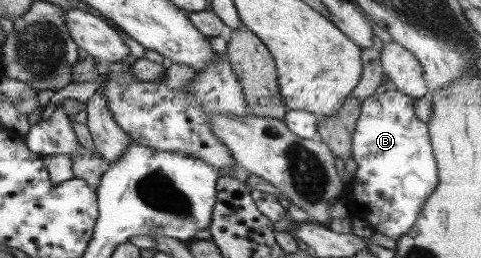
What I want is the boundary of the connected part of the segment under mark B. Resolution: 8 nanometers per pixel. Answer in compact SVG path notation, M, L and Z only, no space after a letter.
M388 90L380 94L374 92L366 96L364 100L360 102L360 112L358 114L356 124L354 124L355 128L351 139L352 155L350 159L354 160L356 163L356 173L350 182L343 184L344 195L341 201L348 210L348 216L364 220L364 222L368 223L368 227L370 227L373 232L380 232L380 234L384 234L386 238L391 238L392 240L398 240L400 236L408 232L410 226L414 224L416 216L418 216L418 213L420 213L420 210L422 209L424 202L427 200L427 197L434 191L434 186L438 184L437 165L430 145L431 141L429 140L427 124L418 119L414 114L412 103L413 99L411 97L398 91Z

